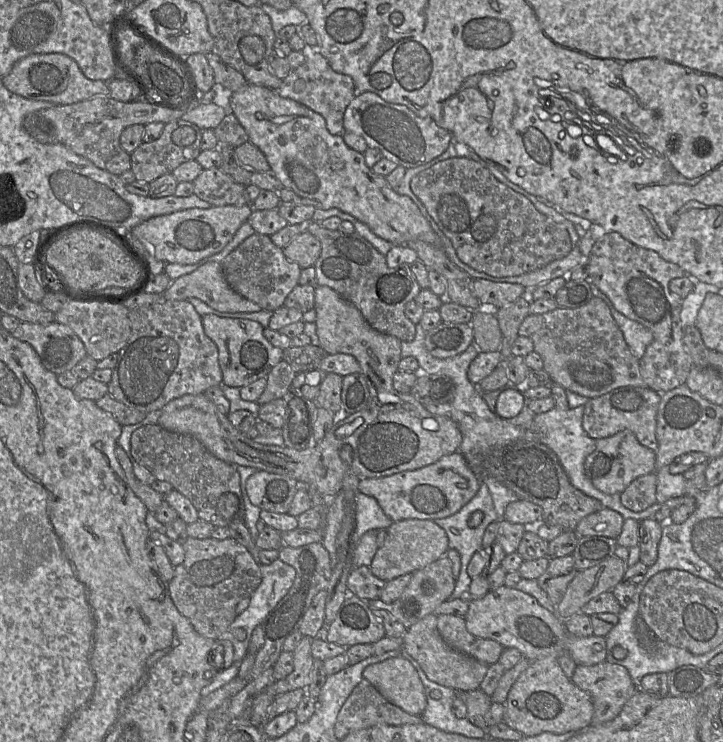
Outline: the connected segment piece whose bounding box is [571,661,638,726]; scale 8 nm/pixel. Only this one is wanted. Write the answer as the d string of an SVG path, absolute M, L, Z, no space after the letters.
M608 661L592 666L577 665L571 681L591 696L594 707L591 721L593 726L603 725L614 720L638 688L638 683L633 681L625 667Z

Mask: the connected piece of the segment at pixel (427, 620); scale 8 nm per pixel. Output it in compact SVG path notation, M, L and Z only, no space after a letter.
M429 614L406 628L402 636L402 648L418 662L431 681L460 692L477 690L487 673L489 665L447 645L437 629L437 617L436 614Z

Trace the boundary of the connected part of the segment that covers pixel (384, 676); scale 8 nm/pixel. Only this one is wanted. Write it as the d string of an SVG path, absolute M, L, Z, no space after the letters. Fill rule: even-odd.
M394 657L368 666L363 672L368 680L391 704L410 715L421 716L427 706L425 689L413 665L403 657Z

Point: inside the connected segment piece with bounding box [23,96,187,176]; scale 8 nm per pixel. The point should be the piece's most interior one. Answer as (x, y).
(91, 128)

